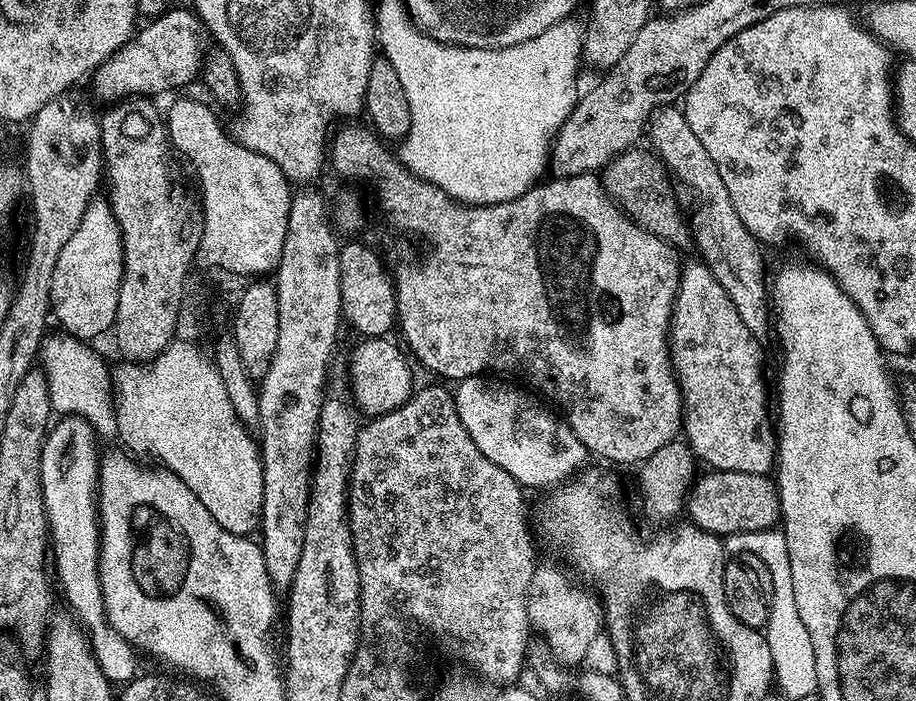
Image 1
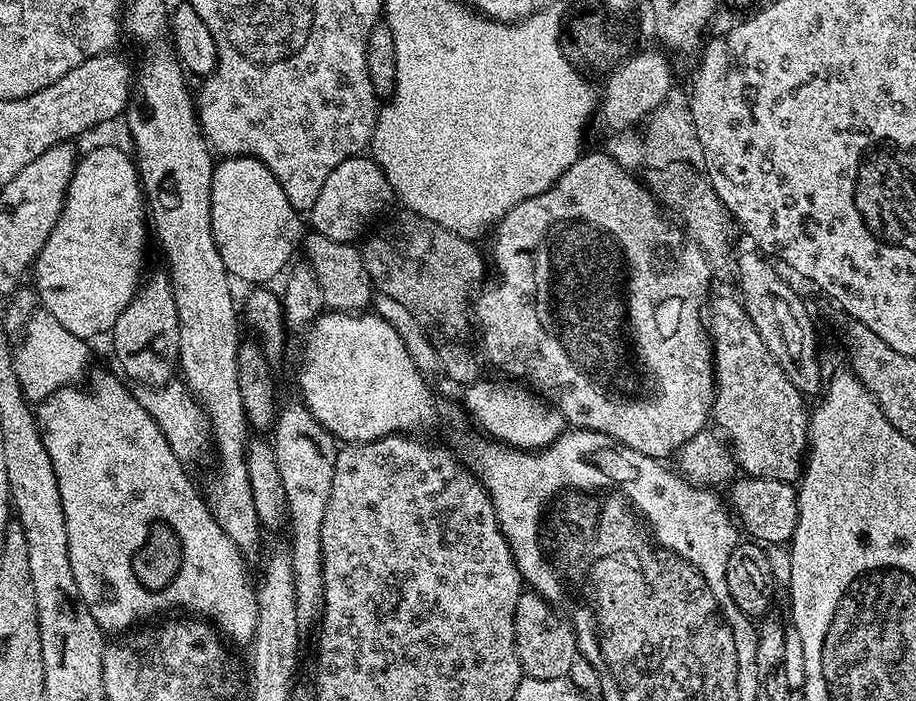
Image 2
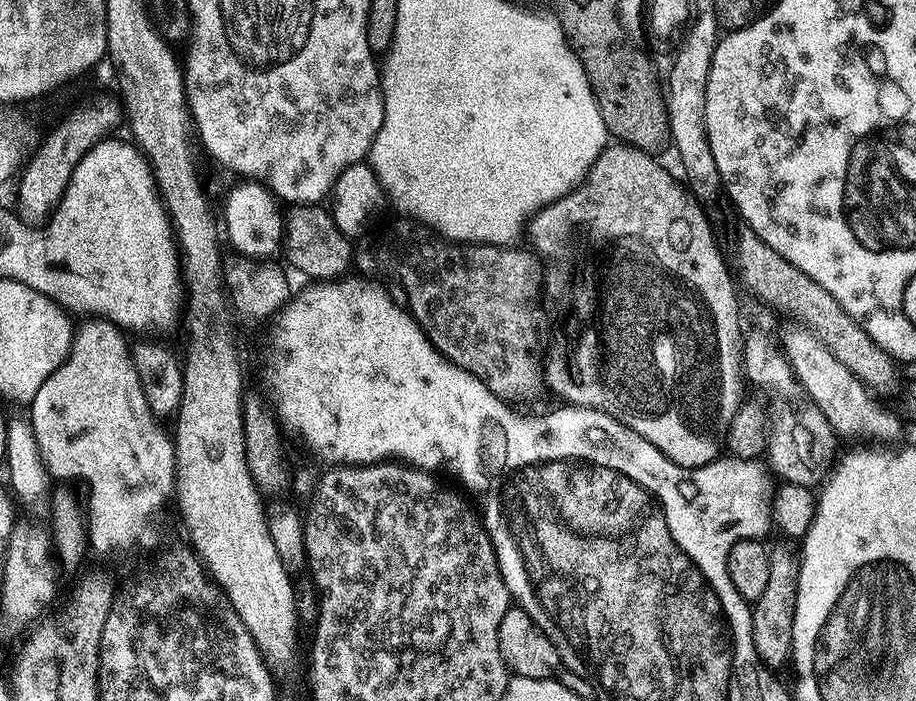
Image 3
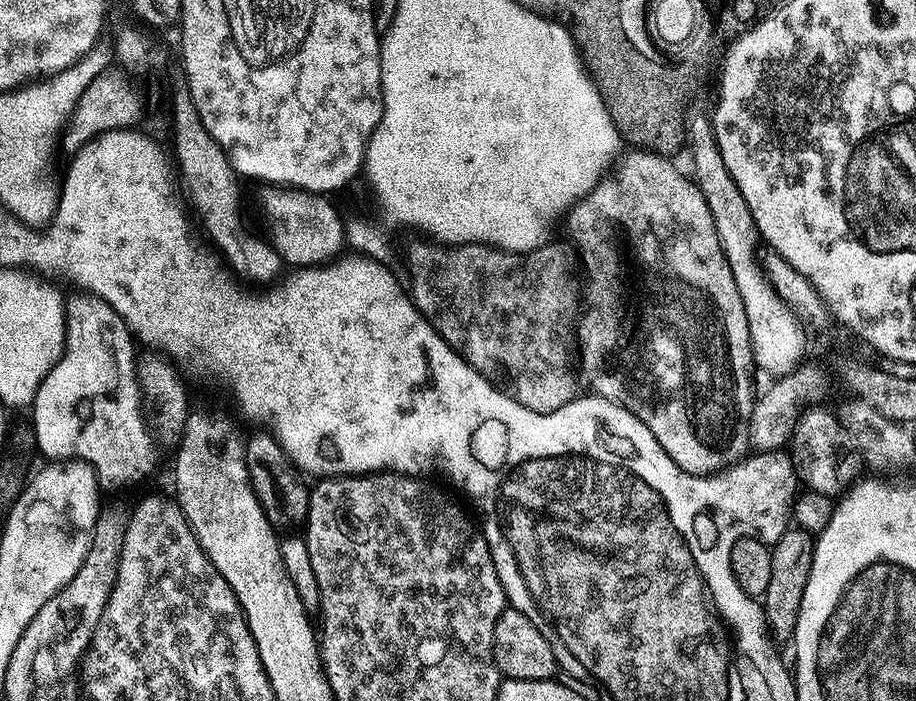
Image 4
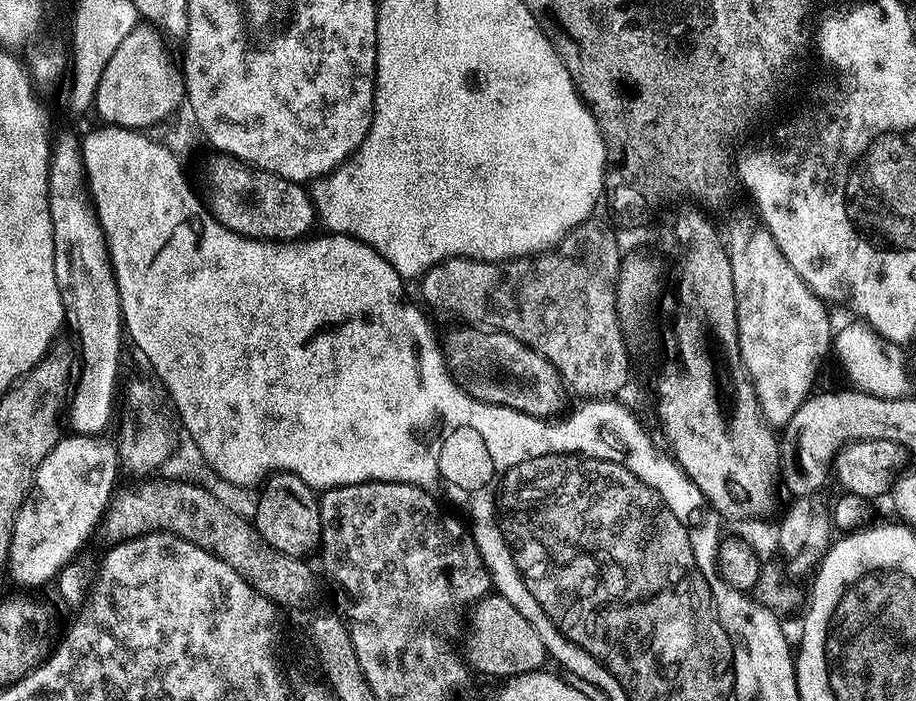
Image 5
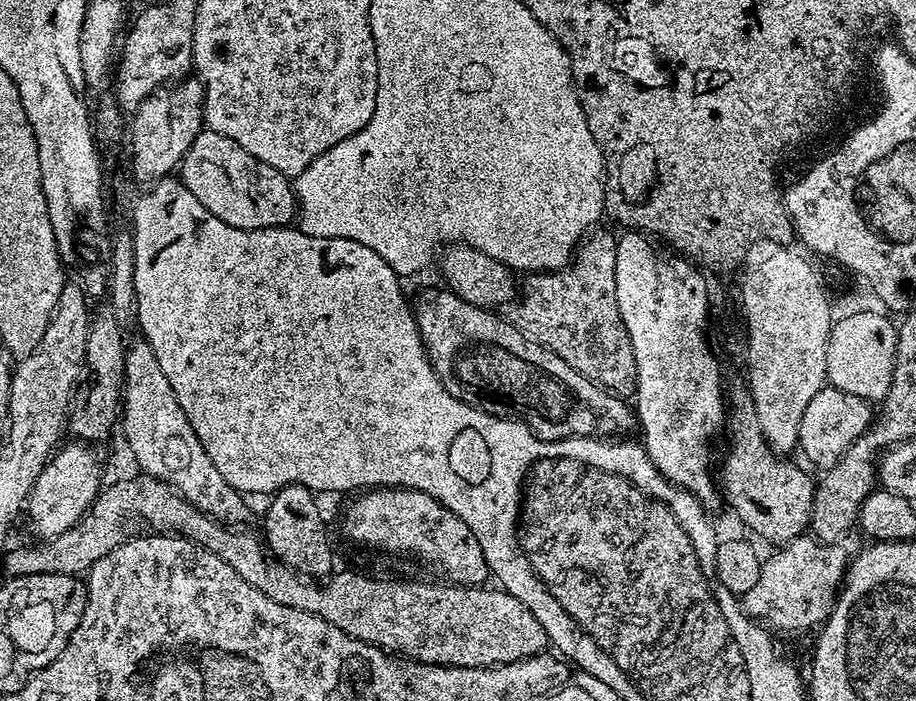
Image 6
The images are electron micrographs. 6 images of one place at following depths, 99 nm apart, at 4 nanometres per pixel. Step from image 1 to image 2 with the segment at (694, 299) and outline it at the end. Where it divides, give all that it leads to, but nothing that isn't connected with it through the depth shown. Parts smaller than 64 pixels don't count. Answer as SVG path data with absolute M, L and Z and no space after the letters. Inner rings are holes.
M713 295L706 305L706 324L710 329L712 362L716 366L716 397L712 400L711 423L722 433L732 449L737 469L744 476L761 476L775 480L795 481L801 475L808 450L809 413L804 412L805 393L785 374L782 366L766 350L762 334L750 322L743 304L735 295Z

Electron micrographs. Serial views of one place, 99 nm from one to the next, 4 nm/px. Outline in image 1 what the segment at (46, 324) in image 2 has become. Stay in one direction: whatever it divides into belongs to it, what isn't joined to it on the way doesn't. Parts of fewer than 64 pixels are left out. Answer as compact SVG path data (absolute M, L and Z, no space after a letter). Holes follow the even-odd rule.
M63 331L45 335L41 342L38 364L48 380L53 413L64 416L83 416L92 423L101 437L116 440L119 437L116 401L112 390L112 374L107 364L92 349L91 343L69 336Z

